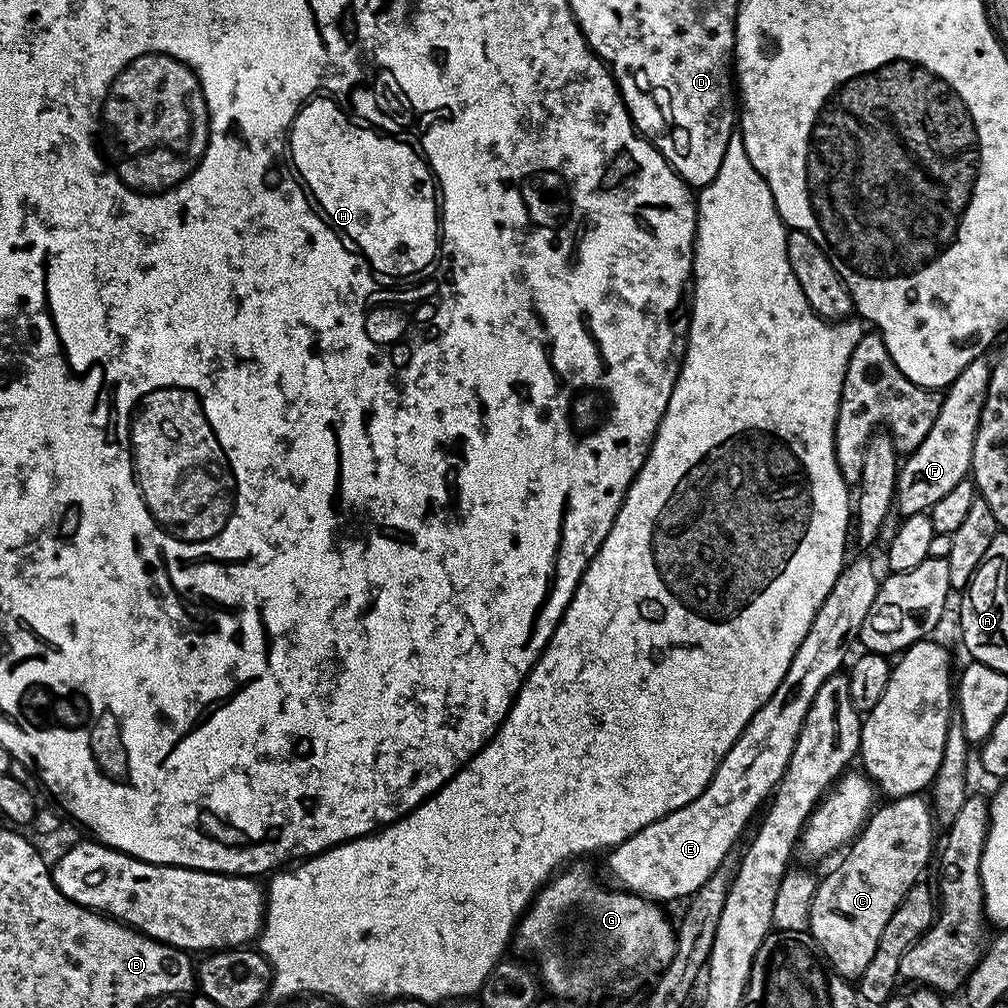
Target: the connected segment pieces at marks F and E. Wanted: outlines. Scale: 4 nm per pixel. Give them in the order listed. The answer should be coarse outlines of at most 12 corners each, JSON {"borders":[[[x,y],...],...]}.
{"borders":[[[992,364],[949,384],[901,463],[895,511],[927,513],[972,471]],[[845,567],[778,690],[706,790],[607,853],[621,889],[683,901],[775,792],[814,694],[880,589]]]}

